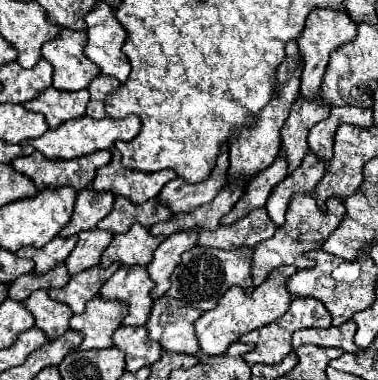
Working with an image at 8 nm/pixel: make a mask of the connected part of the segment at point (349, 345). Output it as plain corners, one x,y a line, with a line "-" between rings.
349,320
343,326
327,328
327,330
317,330
317,328
305,328
297,330
293,334
293,348
305,346
305,344
315,344
315,346
327,346
327,348
343,348
345,352
361,352
355,342
355,322

